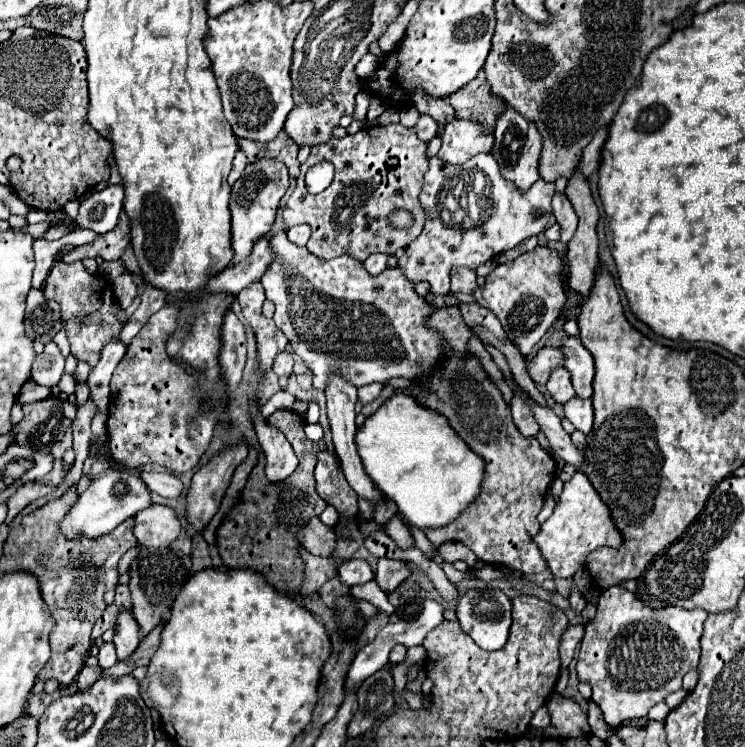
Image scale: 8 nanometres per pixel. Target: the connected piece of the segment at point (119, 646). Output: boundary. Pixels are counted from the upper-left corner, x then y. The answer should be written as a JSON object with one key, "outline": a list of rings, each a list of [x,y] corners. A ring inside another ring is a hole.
{"outline":[[[122,612],[122,616],[118,616],[114,626],[114,646],[116,646],[118,660],[130,658],[130,654],[138,648],[140,640],[142,638],[138,634],[138,624],[134,616],[128,612]]]}

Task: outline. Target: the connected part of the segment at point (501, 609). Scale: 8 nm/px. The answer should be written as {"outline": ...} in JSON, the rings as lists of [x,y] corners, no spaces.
{"outline":[[[482,590],[476,596],[462,596],[458,600],[458,622],[462,626],[462,630],[466,630],[474,642],[478,646],[482,646],[484,650],[500,650],[506,640],[508,640],[508,630],[512,626],[512,602],[508,600],[508,596],[502,590]]]}

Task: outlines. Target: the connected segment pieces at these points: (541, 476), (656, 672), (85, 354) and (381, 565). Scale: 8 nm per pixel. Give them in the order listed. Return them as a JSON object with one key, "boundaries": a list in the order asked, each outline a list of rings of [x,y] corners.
{"boundaries":[[[[440,308],[430,318],[430,328],[438,328],[438,332],[450,340],[456,354],[442,364],[438,376],[422,380],[424,390],[406,388],[404,392],[410,392],[420,404],[434,408],[448,418],[466,444],[486,460],[486,480],[482,482],[482,496],[478,496],[478,500],[454,524],[426,532],[426,536],[436,546],[444,542],[462,542],[488,564],[522,570],[524,574],[544,572],[546,560],[534,542],[534,536],[540,530],[536,516],[544,504],[548,486],[556,476],[556,462],[534,436],[526,438],[520,434],[500,390],[488,378],[478,358],[470,356],[466,348],[470,332],[460,308]]],[[[612,586],[602,592],[598,600],[596,618],[586,624],[586,634],[580,644],[580,658],[578,658],[578,678],[592,686],[592,700],[602,708],[604,720],[618,728],[624,720],[642,718],[648,710],[664,700],[674,690],[682,688],[682,678],[686,672],[698,668],[700,660],[700,636],[708,614],[700,608],[684,610],[678,606],[666,608],[650,608],[640,602],[632,592]]],[[[58,260],[46,278],[44,292],[46,292],[46,298],[56,300],[62,308],[62,322],[68,332],[72,354],[94,368],[96,362],[100,360],[102,344],[106,344],[110,336],[116,336],[122,330],[122,324],[116,318],[118,302],[114,302],[116,298],[112,294],[110,280],[100,274],[88,274],[82,262],[68,264]]],[[[378,558],[378,568],[376,568],[376,582],[382,586],[384,592],[394,590],[402,580],[406,580],[410,574],[408,566],[402,560],[390,560],[390,558]]]]}

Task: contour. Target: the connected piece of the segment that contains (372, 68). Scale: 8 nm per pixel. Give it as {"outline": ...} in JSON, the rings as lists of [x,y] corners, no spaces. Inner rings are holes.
{"outline":[[[368,52],[368,54],[358,62],[358,66],[356,66],[356,74],[358,74],[360,80],[368,80],[368,78],[378,70],[378,66],[380,66],[380,58]]]}

